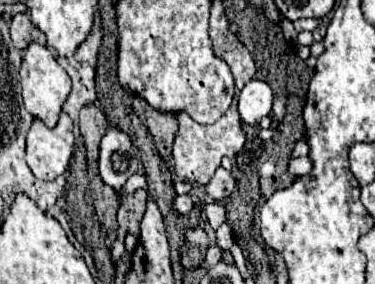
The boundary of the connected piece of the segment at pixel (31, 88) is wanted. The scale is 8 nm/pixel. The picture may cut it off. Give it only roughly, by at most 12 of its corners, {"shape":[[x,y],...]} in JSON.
{"shape":[[47,45],[23,55],[25,109],[55,127],[71,79]]}

